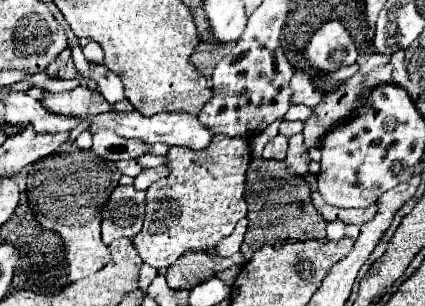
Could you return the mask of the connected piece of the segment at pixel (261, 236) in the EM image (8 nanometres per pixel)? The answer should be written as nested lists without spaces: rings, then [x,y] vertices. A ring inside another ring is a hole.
[[[254,159],[248,167],[246,175],[246,201],[248,201],[248,231],[242,243],[244,263],[252,259],[252,255],[264,247],[274,245],[278,241],[304,241],[304,239],[324,239],[328,221],[316,211],[310,185],[302,175],[296,175],[286,167],[284,161],[268,161]]]

